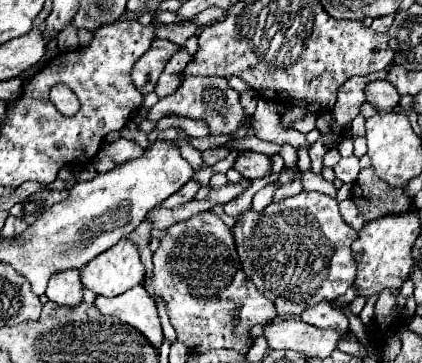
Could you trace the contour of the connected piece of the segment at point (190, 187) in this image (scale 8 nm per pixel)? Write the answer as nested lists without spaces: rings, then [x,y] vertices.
[[[188,181],[178,193],[174,193],[172,197],[168,197],[162,205],[164,205],[164,207],[178,207],[178,205],[182,205],[182,203],[188,203],[188,201],[194,199],[194,195],[196,195],[198,189],[200,189],[200,187],[198,187],[196,181]]]

